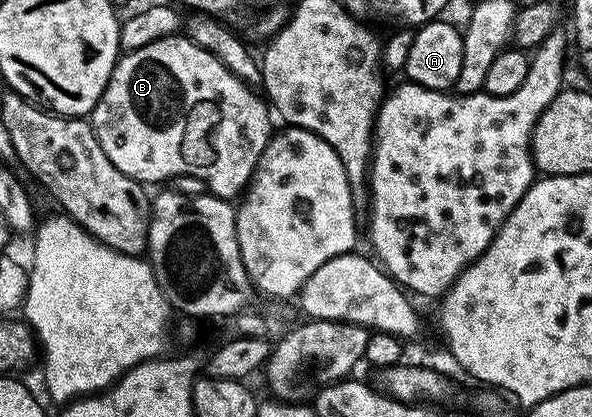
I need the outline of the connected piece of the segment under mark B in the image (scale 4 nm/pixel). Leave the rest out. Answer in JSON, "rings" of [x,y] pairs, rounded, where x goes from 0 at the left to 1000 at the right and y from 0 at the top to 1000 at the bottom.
{"rings":[[[297,79],[282,86],[275,96],[262,96],[255,106],[242,106],[242,115],[220,120],[199,137],[198,158],[188,173],[184,199],[177,204],[174,230],[166,240],[160,261],[157,261],[154,300],[160,326],[167,336],[167,345],[174,355],[174,365],[181,365],[181,384],[188,384],[188,393],[194,393],[194,403],[201,403],[201,412],[221,422],[230,436],[240,441],[272,436],[277,427],[285,432],[302,417],[336,422],[336,432],[346,436],[346,451],[351,463],[361,465],[365,475],[394,480],[427,434],[427,408],[434,398],[434,386],[444,374],[456,329],[463,319],[465,305],[461,305],[459,288],[454,285],[454,273],[458,276],[458,257],[453,242],[429,209],[419,206],[410,192],[404,192],[404,182],[392,177],[375,149],[363,134],[356,134],[356,125],[350,125],[350,115],[336,115],[336,106],[329,106],[324,91]]]}

